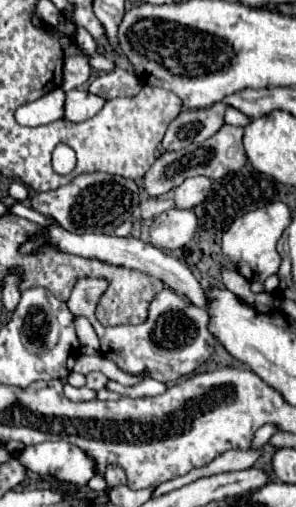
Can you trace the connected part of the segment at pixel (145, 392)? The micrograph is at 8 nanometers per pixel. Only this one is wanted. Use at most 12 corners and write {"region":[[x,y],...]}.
{"region":[[144,378],[124,387],[108,380],[108,387],[122,396],[152,397],[166,391],[164,383]]}

